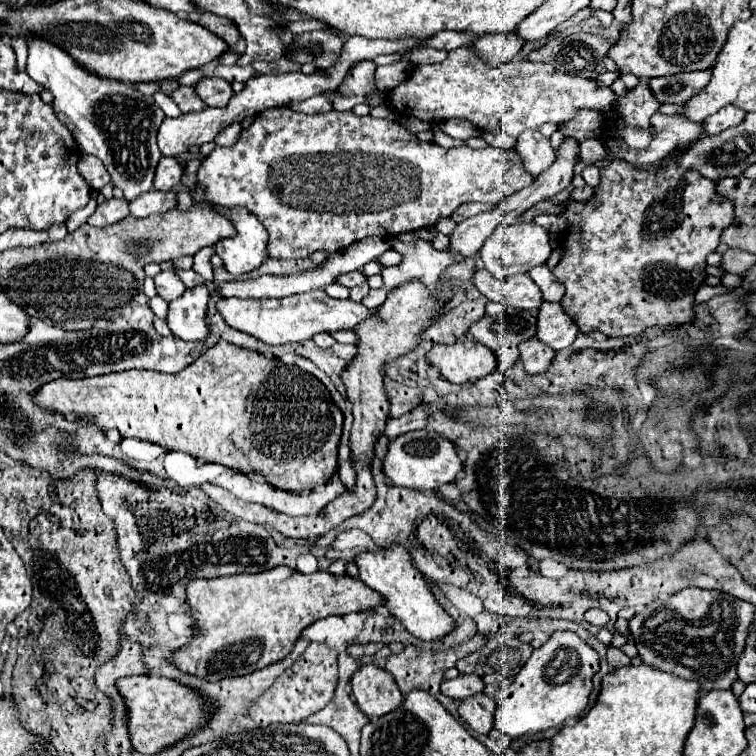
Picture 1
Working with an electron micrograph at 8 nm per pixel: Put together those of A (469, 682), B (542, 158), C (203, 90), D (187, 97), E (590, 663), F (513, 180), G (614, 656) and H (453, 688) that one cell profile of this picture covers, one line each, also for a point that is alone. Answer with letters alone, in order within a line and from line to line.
A H
B
C
D
E
F
G

